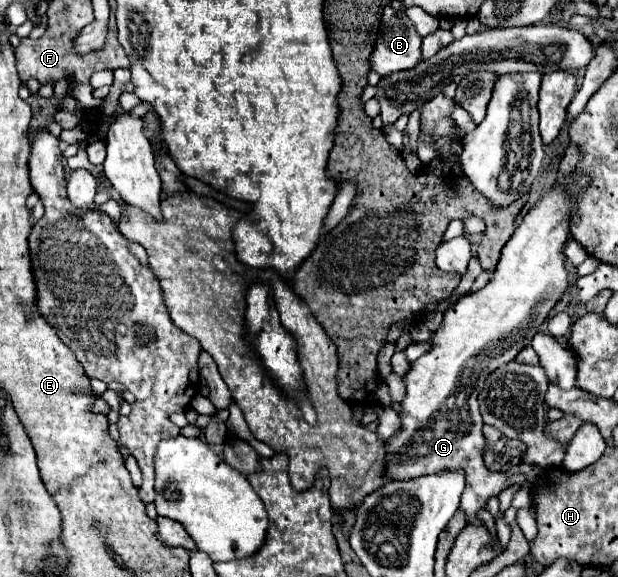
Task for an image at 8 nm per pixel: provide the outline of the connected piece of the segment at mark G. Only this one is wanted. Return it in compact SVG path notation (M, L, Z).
M567 173L563 177L563 181L555 183L525 213L525 217L521 219L513 237L503 247L501 259L497 263L497 269L495 269L491 281L483 289L461 297L449 311L445 311L445 319L443 319L439 331L433 335L435 347L427 355L413 361L409 373L405 375L407 393L405 393L405 401L401 403L403 411L399 415L403 429L391 441L385 443L385 447L387 447L387 459L385 459L387 477L389 479L413 479L413 477L429 475L433 471L463 469L465 471L465 491L461 495L461 509L467 513L469 523L481 525L481 521L475 515L477 509L485 507L487 501L491 497L499 495L501 491L513 487L513 485L521 485L521 481L525 479L523 473L507 477L505 473L493 473L485 467L485 463L483 463L485 437L481 431L483 419L479 413L477 395L483 389L485 377L493 369L513 361L515 355L523 347L531 345L533 335L541 329L549 311L563 297L563 293L567 289L567 269L565 269L563 249L565 249L565 243L571 233L569 225L571 225L573 213L577 209L577 205L569 197L569 191L571 191L571 185L583 189L583 187L589 187L589 183L591 183L591 179L585 173Z

